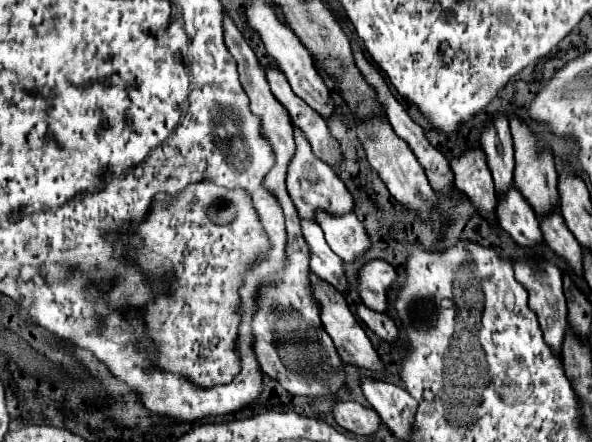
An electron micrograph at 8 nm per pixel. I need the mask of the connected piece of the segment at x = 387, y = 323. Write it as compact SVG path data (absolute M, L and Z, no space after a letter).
M357 303L357 315L359 315L361 321L363 321L371 331L375 331L381 339L393 341L393 339L397 337L397 327L395 327L395 323L391 321L389 315L377 313L377 311L369 309L365 303Z

